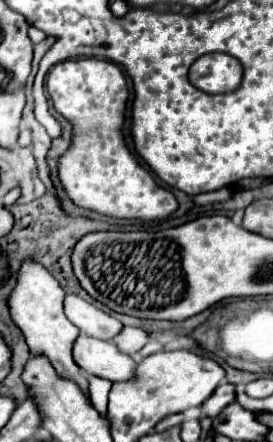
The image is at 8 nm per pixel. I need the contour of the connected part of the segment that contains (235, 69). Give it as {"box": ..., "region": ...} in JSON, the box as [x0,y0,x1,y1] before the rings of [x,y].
{"box":[190,53,242,93],"region":[[[208,53],[190,67],[190,81],[206,93],[232,93],[242,83],[242,63],[226,53]]]}

